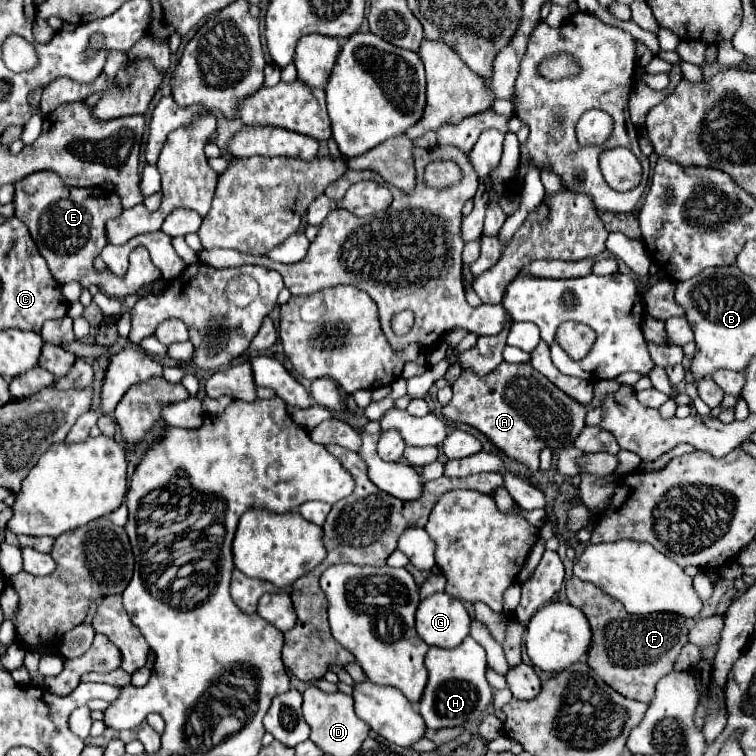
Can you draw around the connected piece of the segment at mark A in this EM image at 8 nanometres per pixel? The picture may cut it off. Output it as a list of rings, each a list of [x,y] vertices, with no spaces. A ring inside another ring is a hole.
[[[502,362],[486,378],[474,378],[474,374],[466,372],[460,374],[452,386],[454,398],[446,408],[442,408],[442,416],[450,422],[462,422],[480,430],[508,458],[524,464],[530,472],[536,472],[540,452],[544,448],[554,452],[568,448],[584,428],[586,414],[619,388],[613,379],[599,380],[594,386],[592,402],[580,404],[556,388],[530,364]]]

